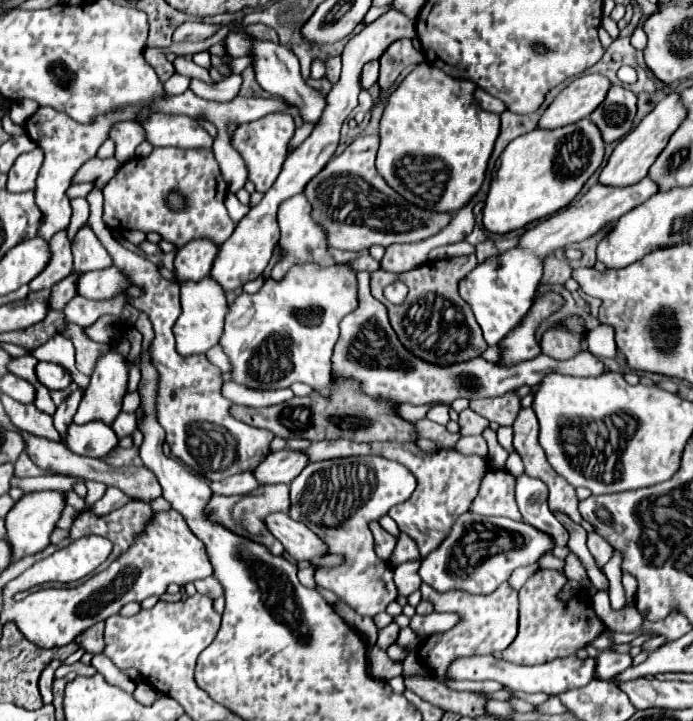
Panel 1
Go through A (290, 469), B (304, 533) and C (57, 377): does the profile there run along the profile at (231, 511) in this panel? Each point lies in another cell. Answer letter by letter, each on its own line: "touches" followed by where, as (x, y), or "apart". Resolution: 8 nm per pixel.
A: touches (274, 484)
B: touches (270, 530)
C: apart

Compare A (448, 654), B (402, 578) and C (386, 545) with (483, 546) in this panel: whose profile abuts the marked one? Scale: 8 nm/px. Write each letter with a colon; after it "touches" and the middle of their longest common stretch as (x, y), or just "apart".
A: touches (463, 589)
B: touches (419, 573)
C: apart

